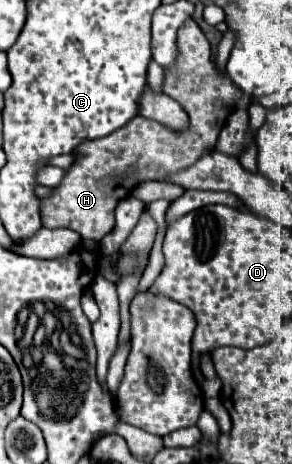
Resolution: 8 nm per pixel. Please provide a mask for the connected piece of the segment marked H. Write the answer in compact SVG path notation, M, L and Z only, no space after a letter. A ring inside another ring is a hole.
M190 18L180 30L178 30L178 58L176 58L176 66L174 66L174 76L172 82L166 84L164 92L174 98L188 114L190 122L188 122L188 130L182 130L182 138L174 138L174 130L168 130L166 126L162 126L160 122L144 118L137 115L132 118L126 126L118 128L116 132L98 138L98 140L86 140L82 142L72 154L76 154L76 162L66 170L64 180L52 190L52 194L44 200L40 200L40 216L42 216L42 226L44 228L70 228L74 232L78 232L82 236L82 240L94 240L100 242L106 234L112 232L114 228L114 208L116 208L116 198L122 200L126 198L134 184L150 180L150 178L164 178L176 170L188 168L192 166L192 162L196 162L202 154L214 150L216 140L220 130L224 128L228 116L232 114L232 110L244 106L248 108L248 96L244 92L240 92L230 78L224 74L220 74L214 66L214 60L210 58L210 42L206 40L206 36L202 34L202 30L198 28L198 24Z

